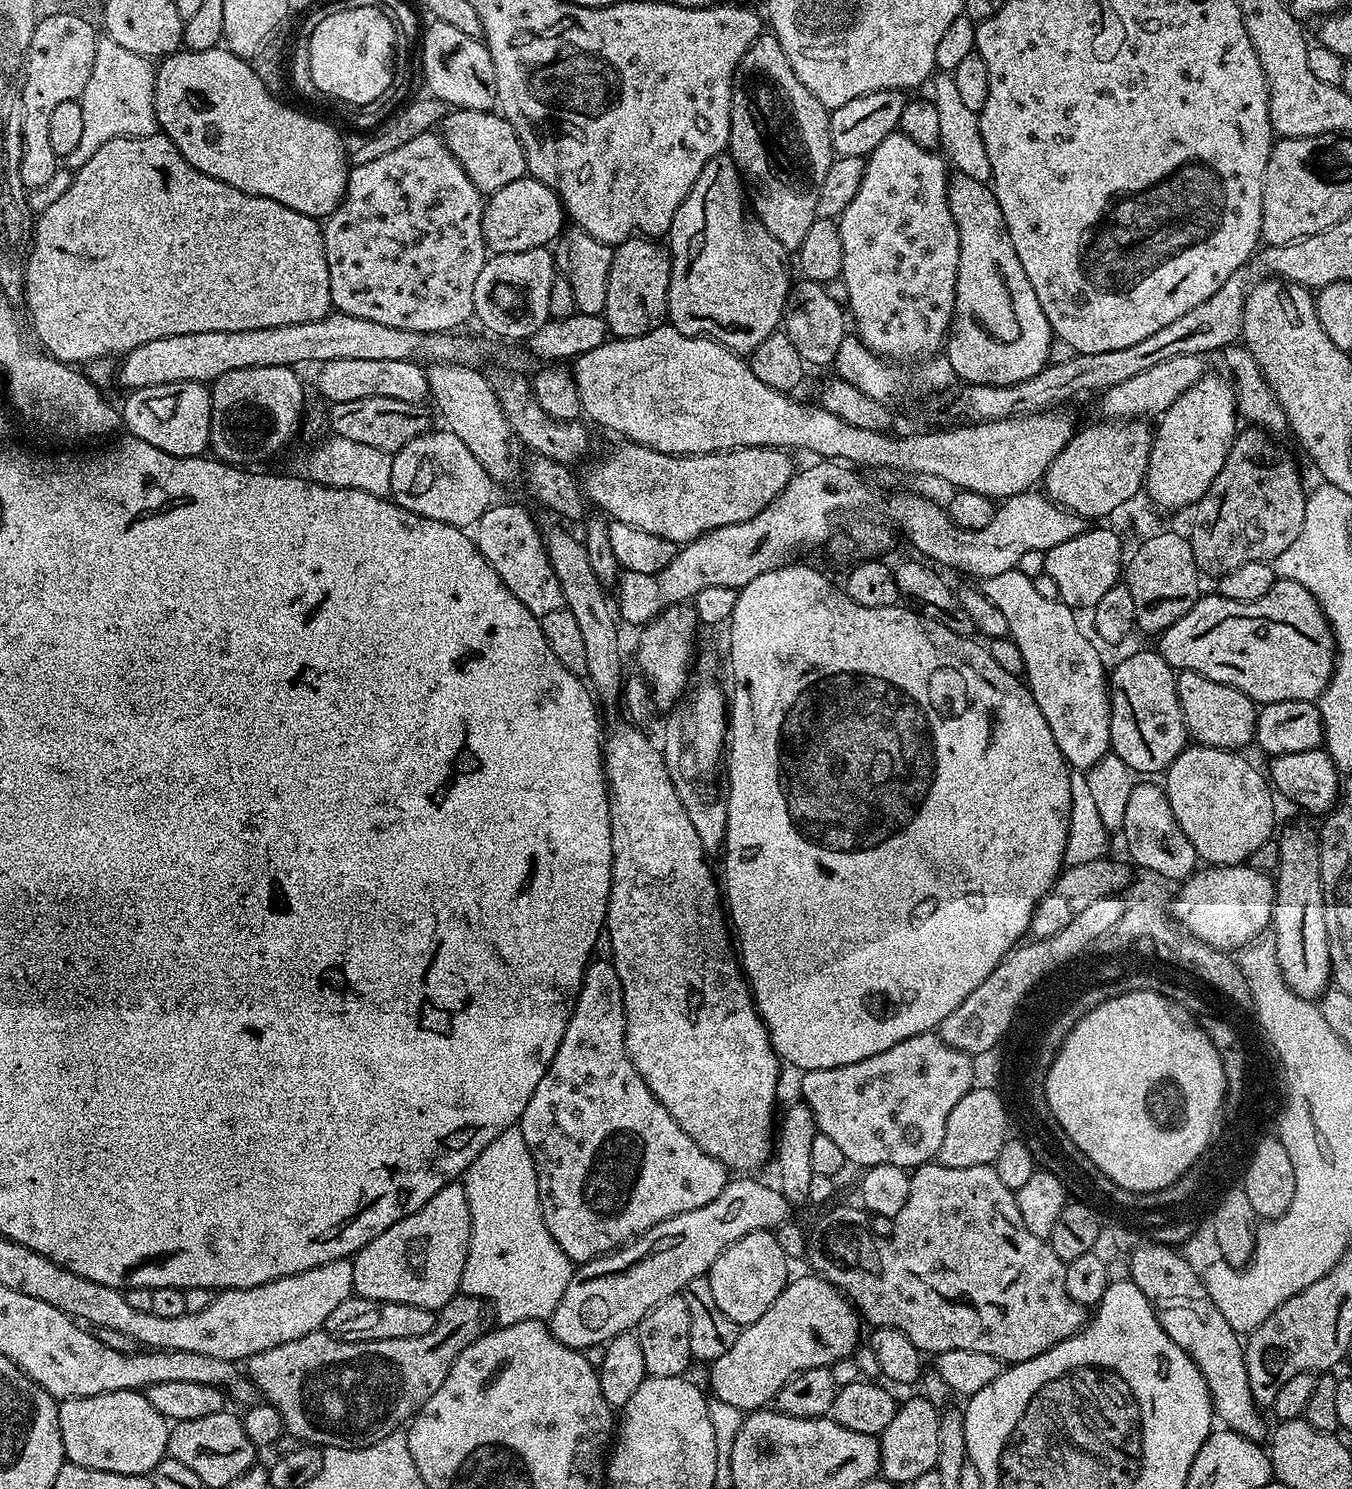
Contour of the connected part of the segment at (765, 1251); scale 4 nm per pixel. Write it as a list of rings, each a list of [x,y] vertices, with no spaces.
[[[772,1230],[746,1234],[746,1238],[738,1238],[738,1242],[726,1246],[706,1273],[718,1307],[735,1324],[743,1326],[758,1322],[758,1318],[770,1310],[770,1302],[774,1302],[774,1298],[778,1298],[778,1294],[782,1294],[788,1285],[788,1255],[780,1244],[779,1235]]]

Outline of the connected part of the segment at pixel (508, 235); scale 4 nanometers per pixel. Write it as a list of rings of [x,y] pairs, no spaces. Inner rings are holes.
[[[526,174],[518,178],[518,182],[509,182],[502,186],[502,190],[487,197],[482,234],[489,253],[510,254],[518,250],[534,250],[551,245],[559,237],[565,224],[565,209],[554,190]]]

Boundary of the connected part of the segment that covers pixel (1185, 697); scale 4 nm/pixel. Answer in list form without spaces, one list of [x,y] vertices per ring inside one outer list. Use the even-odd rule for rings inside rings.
[[[1176,672],[1176,693],[1182,706],[1184,720],[1188,723],[1189,737],[1197,744],[1205,744],[1211,748],[1244,750],[1256,739],[1256,701],[1242,694],[1234,686],[1226,686],[1222,682],[1206,679],[1197,672]]]

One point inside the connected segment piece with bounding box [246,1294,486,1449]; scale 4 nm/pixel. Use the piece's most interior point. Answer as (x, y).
(333, 1395)

